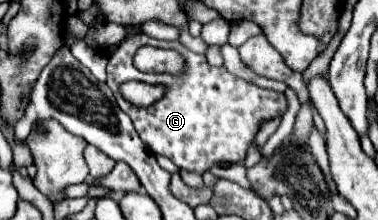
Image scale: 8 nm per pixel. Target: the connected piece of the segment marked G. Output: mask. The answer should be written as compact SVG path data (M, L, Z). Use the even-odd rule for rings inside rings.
M143 32L123 40L119 44L119 50L109 56L107 76L109 76L107 84L115 92L115 100L119 108L131 116L133 126L139 138L147 144L147 148L153 154L167 156L177 168L185 168L199 174L209 170L213 164L243 162L247 148L253 142L255 134L259 132L261 124L277 116L283 116L287 110L285 94L251 86L249 82L241 82L241 78L233 78L233 74L229 74L223 66L221 68L209 66L203 54L191 52L179 40L177 42L155 40ZM145 44L155 48L173 48L181 52L189 64L185 76L155 76L155 74L139 72L133 66L133 56L137 48ZM125 80L163 84L165 96L159 102L151 104L149 108L137 108L129 104L119 92L119 84Z

